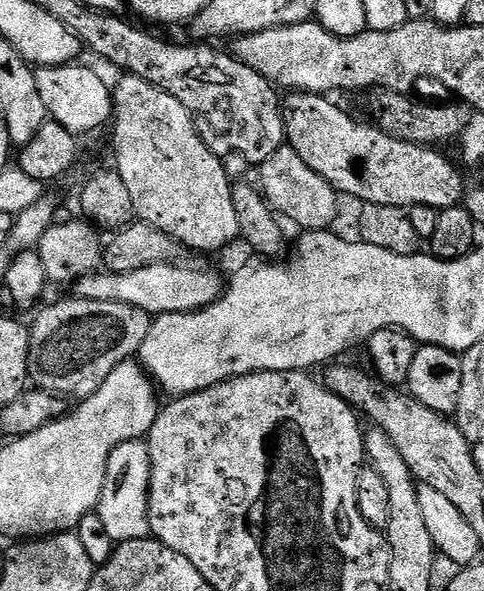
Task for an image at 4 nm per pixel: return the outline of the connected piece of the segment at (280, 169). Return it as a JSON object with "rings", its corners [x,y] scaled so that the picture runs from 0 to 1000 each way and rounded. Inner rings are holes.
{"rings":[[[581,245],[564,264],[556,264],[533,283],[531,291],[533,320],[579,371],[595,369],[597,374],[612,376],[620,391],[684,389],[690,384],[692,367],[700,362],[702,330],[669,301],[655,298],[655,291],[647,291],[647,284],[638,284],[622,264],[614,264],[603,247]]]}

